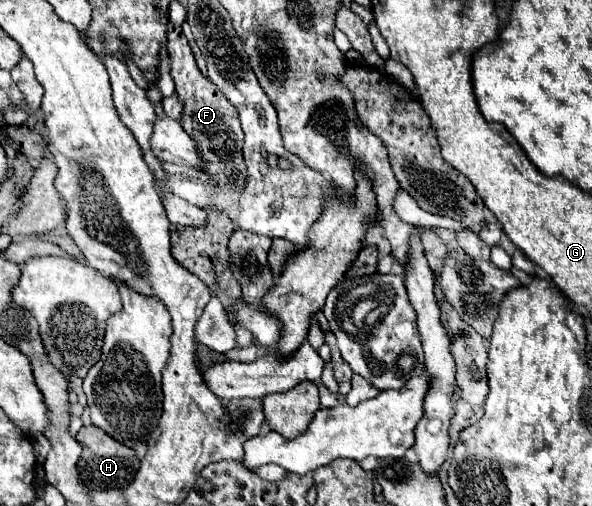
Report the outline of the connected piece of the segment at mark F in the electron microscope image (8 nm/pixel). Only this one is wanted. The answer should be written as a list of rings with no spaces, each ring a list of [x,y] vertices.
[[[167,36],[167,48],[171,56],[171,78],[175,82],[175,94],[179,96],[183,104],[183,112],[179,118],[179,124],[185,132],[193,138],[199,158],[201,158],[201,172],[211,178],[209,186],[221,188],[227,186],[233,192],[245,190],[245,160],[243,160],[243,130],[239,124],[239,114],[235,106],[217,90],[217,86],[203,76],[203,72],[197,68],[195,56],[191,52],[191,46],[185,36]]]

